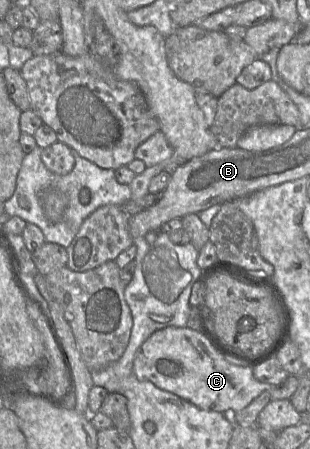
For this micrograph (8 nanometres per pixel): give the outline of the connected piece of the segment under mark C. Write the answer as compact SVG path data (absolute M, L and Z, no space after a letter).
M169 326L155 331L137 350L133 372L140 381L150 381L161 390L171 392L200 409L232 415L247 407L263 391L270 390L269 384L258 381L253 375L255 366L228 355L205 332L189 327Z

